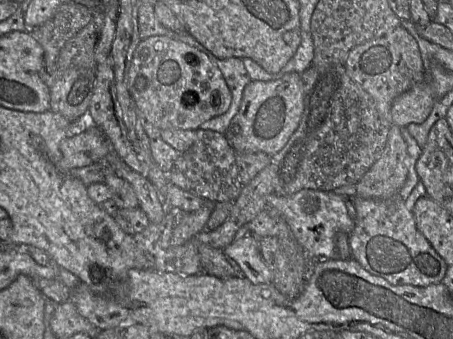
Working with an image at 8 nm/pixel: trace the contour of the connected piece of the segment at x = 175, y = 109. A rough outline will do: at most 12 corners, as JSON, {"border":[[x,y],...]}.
{"border":[[139,42],[127,88],[161,130],[198,130],[232,103],[209,56]]}

